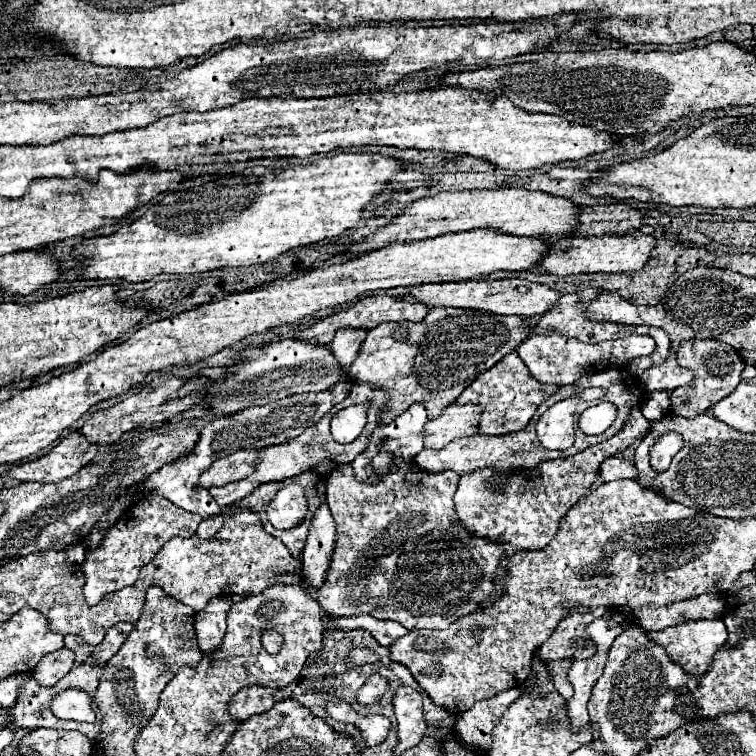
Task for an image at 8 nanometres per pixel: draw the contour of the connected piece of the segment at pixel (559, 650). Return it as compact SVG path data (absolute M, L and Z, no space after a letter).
M599 607L589 613L573 615L569 621L561 621L553 635L537 649L537 657L541 663L547 663L551 659L587 659L595 653L595 643L585 635L585 629L591 621L603 617L607 613L605 607Z

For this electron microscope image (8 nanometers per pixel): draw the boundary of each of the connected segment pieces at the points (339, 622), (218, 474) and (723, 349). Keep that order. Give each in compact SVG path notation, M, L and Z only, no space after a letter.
M353 615L353 617L325 617L325 621L333 621L335 629L351 631L351 629L365 629L369 631L381 645L387 647L391 639L397 639L399 635L405 635L407 629L401 627L395 621L379 621L371 615Z
M239 449L231 453L229 457L217 459L207 471L199 475L199 485L203 489L209 487L221 487L233 481L241 481L243 477L249 477L255 471L255 465L259 463L259 449Z
M715 339L685 341L683 347L677 351L677 361L679 365L695 371L695 377L691 383L671 391L671 413L681 417L695 417L699 413L705 413L707 407L713 407L723 397L733 393L735 387L741 383L741 371L745 367L743 359L737 355L733 347L719 343Z

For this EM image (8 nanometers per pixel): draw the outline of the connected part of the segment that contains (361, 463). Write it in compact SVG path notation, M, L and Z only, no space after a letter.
M421 403L411 405L405 413L393 419L387 427L377 427L367 443L367 449L359 453L353 461L357 479L373 479L367 463L375 453L391 451L393 455L403 455L405 459L417 455L423 449L423 427L427 423L427 411Z

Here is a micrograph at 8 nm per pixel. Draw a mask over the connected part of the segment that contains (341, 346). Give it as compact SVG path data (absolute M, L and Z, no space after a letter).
M339 329L335 333L335 339L331 343L331 353L335 355L335 359L341 367L347 369L355 361L365 335L367 333L363 329Z

